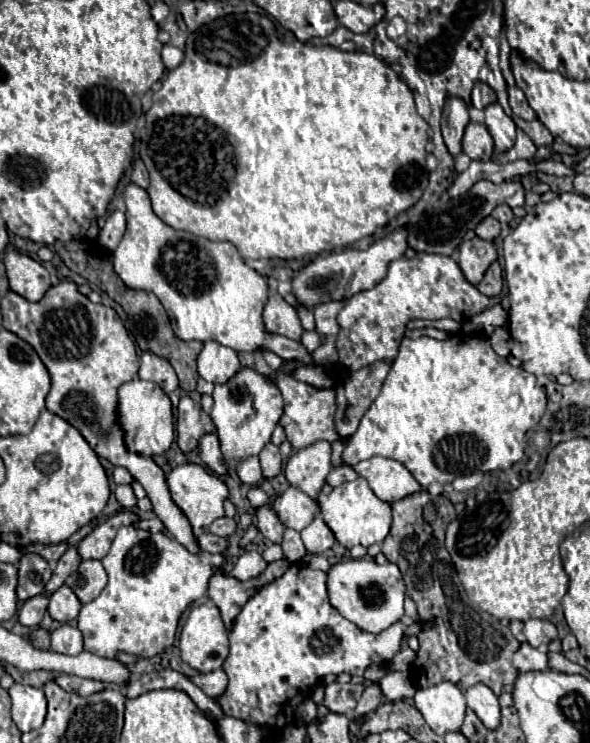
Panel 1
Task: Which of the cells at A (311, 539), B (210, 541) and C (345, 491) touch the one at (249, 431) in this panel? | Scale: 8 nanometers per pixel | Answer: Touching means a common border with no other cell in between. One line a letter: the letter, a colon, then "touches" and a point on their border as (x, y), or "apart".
A: apart
B: apart
C: apart

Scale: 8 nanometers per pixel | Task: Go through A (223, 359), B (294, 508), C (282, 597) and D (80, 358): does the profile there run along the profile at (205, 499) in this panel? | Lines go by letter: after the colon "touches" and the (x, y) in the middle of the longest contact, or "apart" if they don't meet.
A: apart
B: apart
C: apart
D: touches (179, 507)

